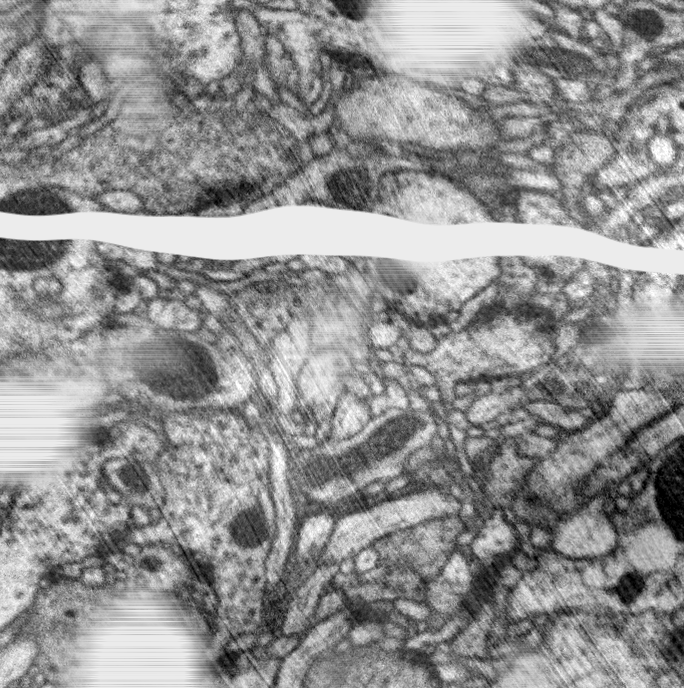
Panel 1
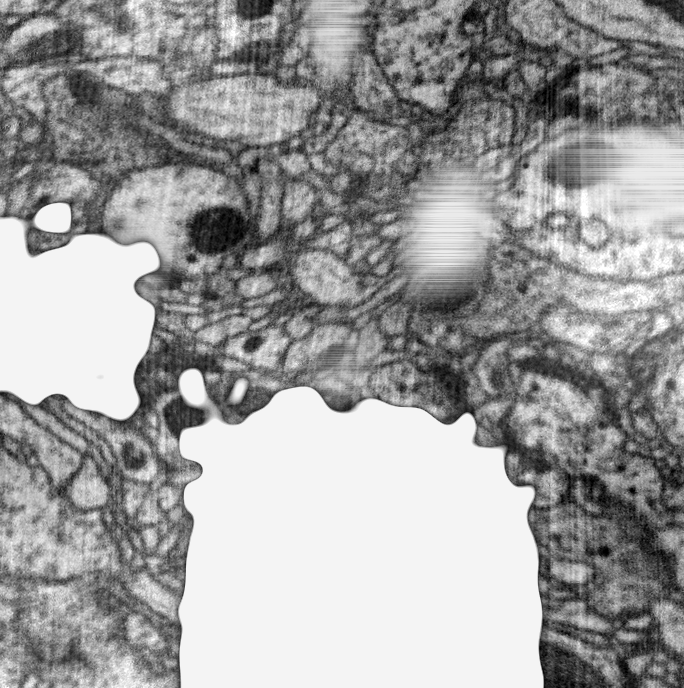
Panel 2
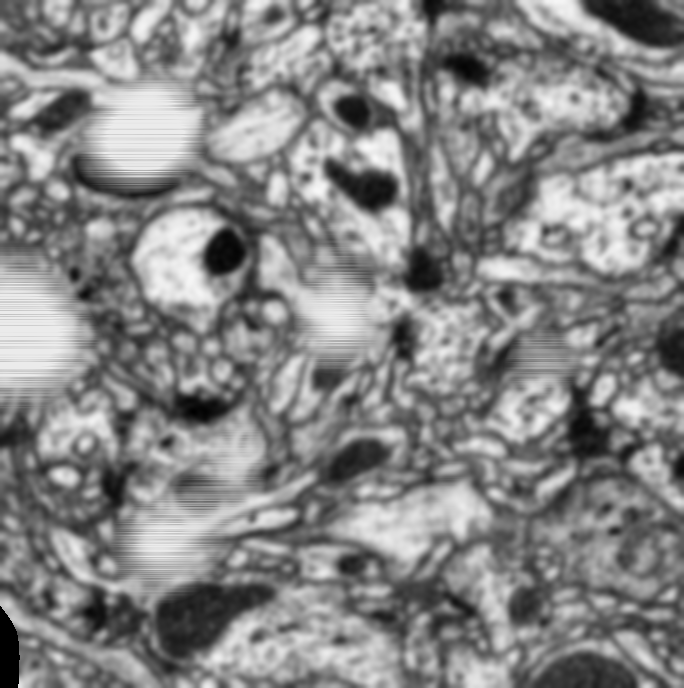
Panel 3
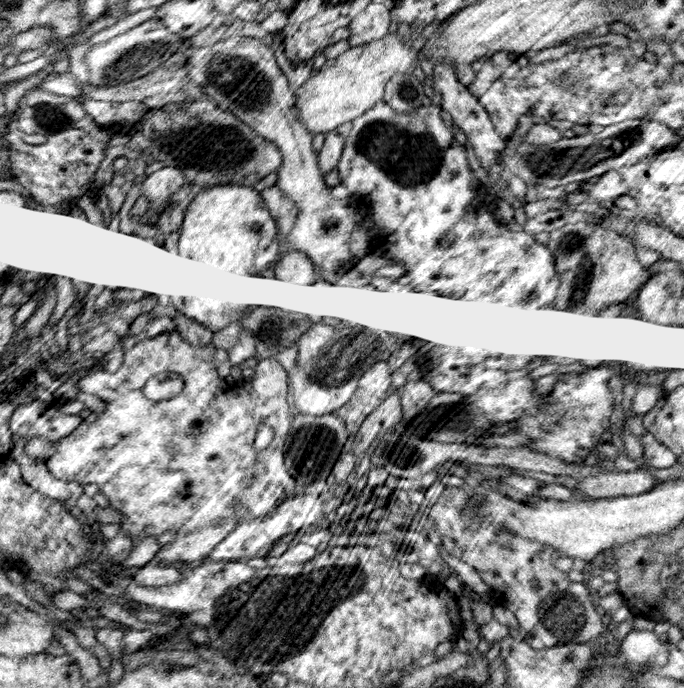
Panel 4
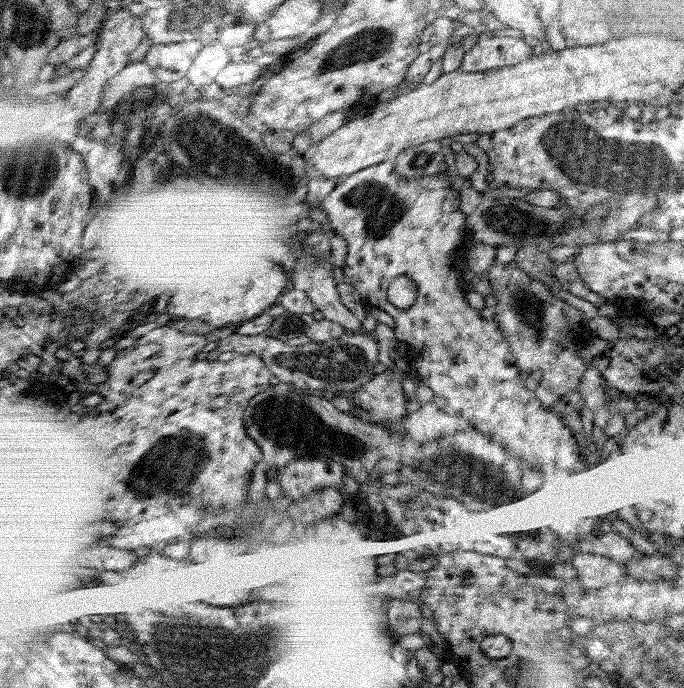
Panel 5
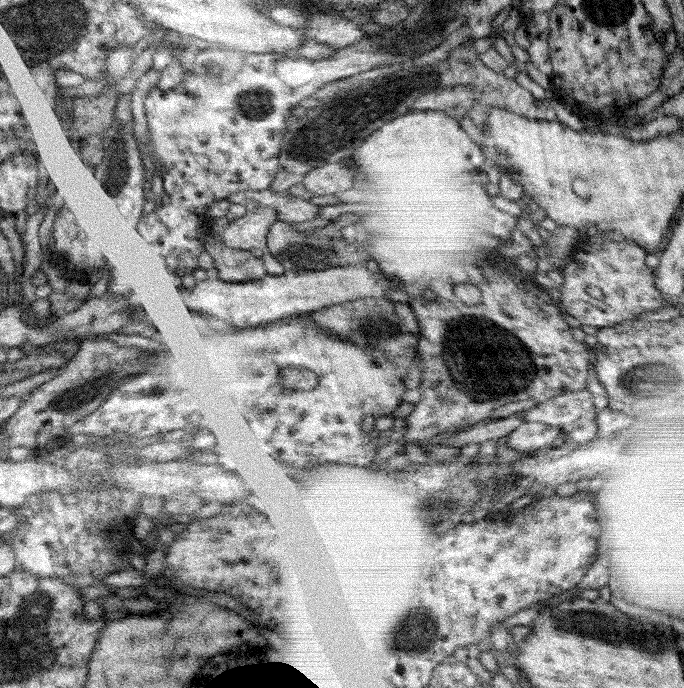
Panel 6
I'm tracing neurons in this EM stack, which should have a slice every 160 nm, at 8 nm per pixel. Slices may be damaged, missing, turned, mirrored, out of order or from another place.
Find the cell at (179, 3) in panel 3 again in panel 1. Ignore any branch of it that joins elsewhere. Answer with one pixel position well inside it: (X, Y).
(343, 18)

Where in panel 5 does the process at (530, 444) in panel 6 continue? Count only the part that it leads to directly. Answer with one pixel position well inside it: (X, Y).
(105, 559)

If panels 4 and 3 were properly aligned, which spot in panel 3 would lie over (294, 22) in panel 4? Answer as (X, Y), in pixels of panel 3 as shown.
(210, 60)

